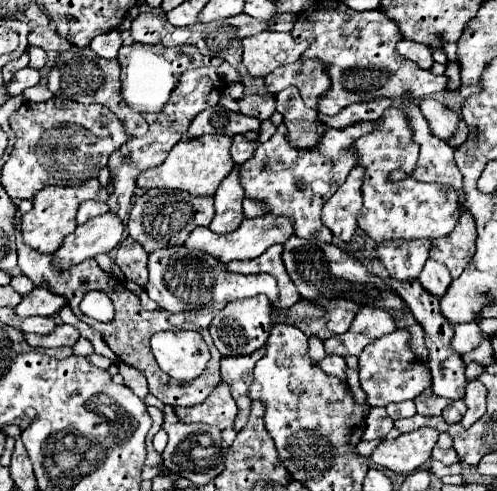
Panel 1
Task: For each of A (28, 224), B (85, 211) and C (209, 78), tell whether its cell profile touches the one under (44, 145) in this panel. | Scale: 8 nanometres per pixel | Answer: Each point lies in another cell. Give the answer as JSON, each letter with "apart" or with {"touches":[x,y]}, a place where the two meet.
{"A":{"touches":[64,186]},"B":"apart","C":{"touches":[114,151]}}

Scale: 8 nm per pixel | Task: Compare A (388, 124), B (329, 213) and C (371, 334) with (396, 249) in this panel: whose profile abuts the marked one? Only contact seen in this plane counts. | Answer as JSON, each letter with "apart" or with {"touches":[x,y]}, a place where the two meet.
{"A":{"touches":[405,240]},"B":"apart","C":"apart"}

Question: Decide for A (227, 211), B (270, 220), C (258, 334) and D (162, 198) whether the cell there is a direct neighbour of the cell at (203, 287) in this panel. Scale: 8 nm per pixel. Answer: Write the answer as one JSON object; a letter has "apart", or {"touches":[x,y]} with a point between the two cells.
{"A":"apart","B":{"touches":[205,252]},"C":{"touches":[245,298]},"D":{"touches":[165,248]}}

